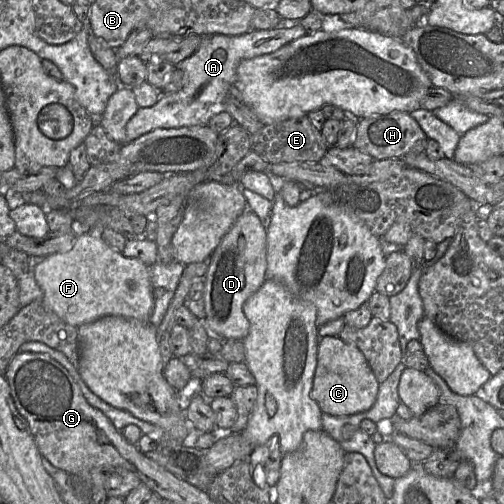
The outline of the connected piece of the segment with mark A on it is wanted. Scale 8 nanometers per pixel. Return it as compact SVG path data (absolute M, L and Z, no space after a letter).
M292 25L268 30L251 29L238 36L204 36L198 49L175 65L184 74L182 89L175 93L162 94L151 107L139 107L126 124L126 142L158 128L207 125L214 115L225 111L227 96L234 95L236 71L242 60L272 53L305 35L307 33L301 25Z

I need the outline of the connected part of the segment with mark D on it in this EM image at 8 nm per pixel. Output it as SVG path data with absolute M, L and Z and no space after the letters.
M246 208L210 257L210 265L204 276L205 319L207 330L222 340L244 339L250 324L243 312L243 304L266 280L267 229L259 217Z

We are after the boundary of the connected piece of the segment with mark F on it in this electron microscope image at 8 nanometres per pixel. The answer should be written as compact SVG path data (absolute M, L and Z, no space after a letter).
M79 231L70 250L46 256L34 269L43 292L43 303L69 325L79 327L105 316L121 316L147 322L154 308L150 267L111 248L96 232Z

